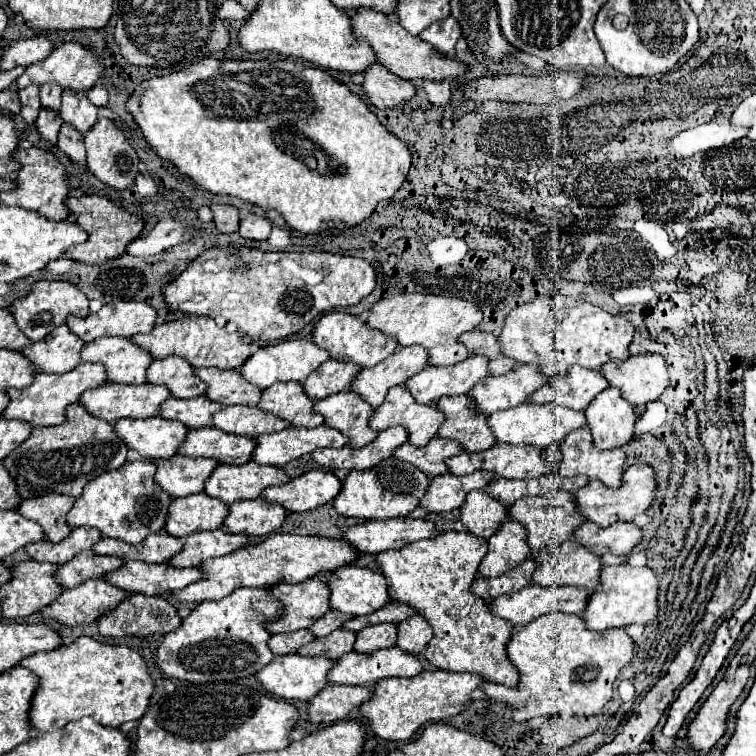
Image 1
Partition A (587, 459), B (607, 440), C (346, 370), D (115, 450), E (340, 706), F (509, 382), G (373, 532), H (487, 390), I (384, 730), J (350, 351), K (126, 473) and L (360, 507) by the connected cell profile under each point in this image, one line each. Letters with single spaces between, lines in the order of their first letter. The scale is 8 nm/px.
A
B
C
D
E
F H
G
I
J
K
L

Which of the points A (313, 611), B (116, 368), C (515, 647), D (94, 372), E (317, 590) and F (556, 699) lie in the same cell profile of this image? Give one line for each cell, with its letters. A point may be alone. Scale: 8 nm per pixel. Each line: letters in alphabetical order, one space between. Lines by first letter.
A E
B
C F
D

